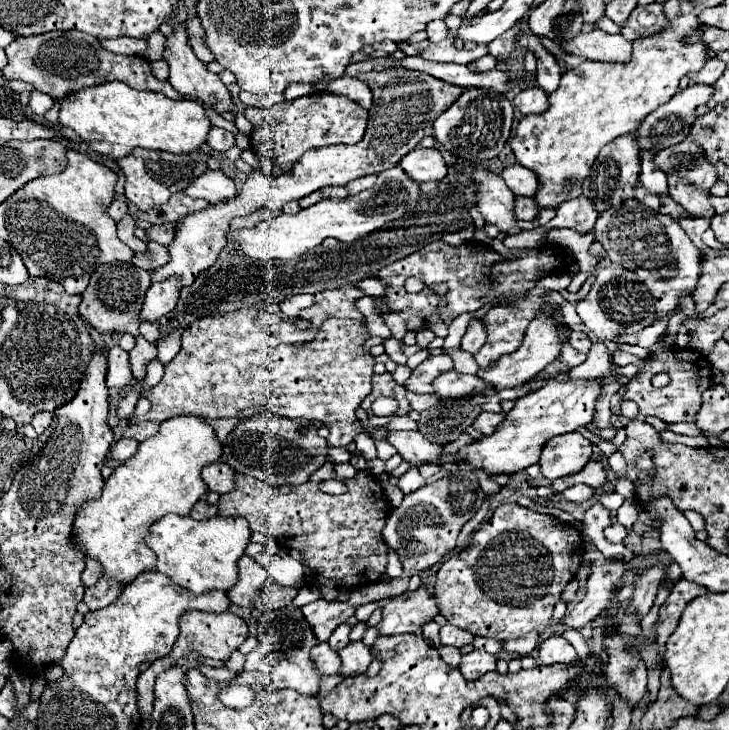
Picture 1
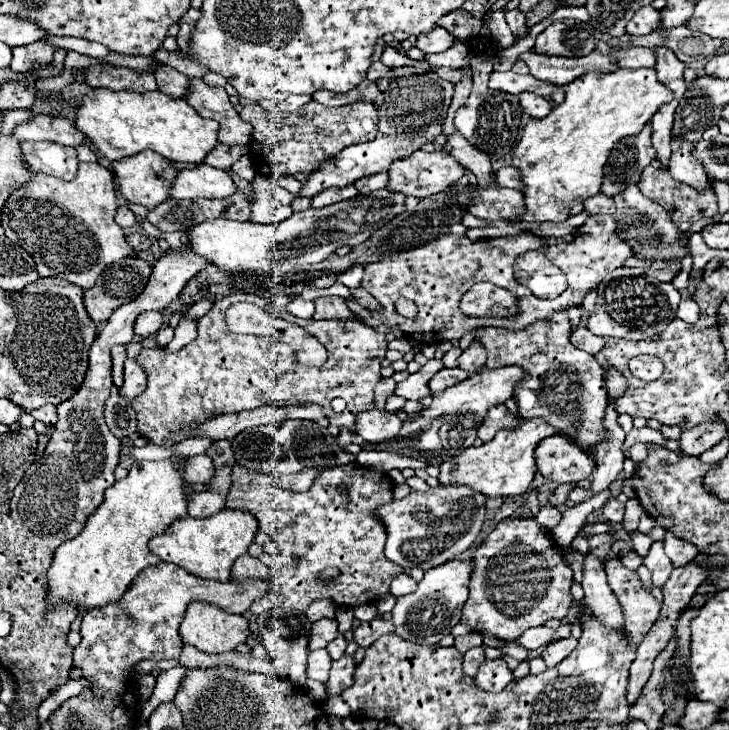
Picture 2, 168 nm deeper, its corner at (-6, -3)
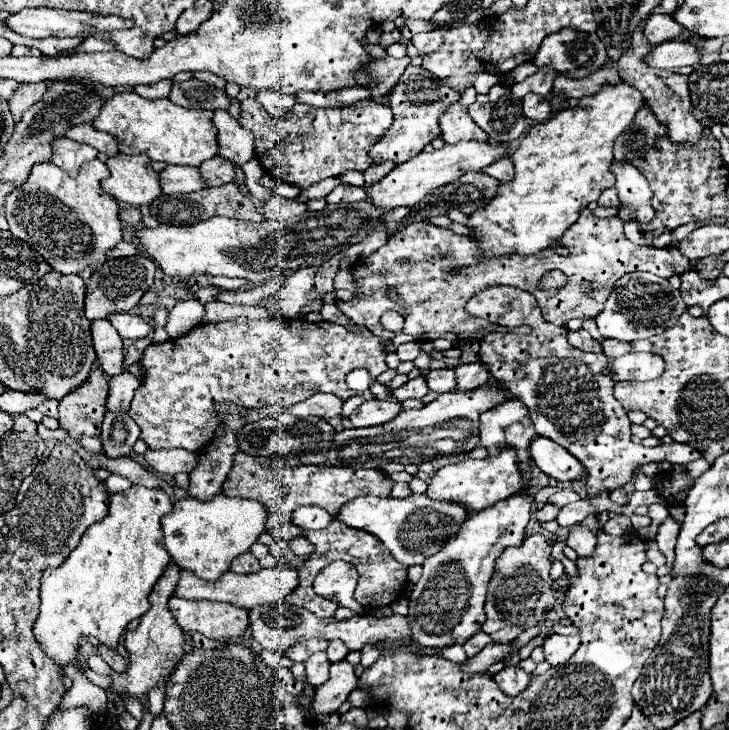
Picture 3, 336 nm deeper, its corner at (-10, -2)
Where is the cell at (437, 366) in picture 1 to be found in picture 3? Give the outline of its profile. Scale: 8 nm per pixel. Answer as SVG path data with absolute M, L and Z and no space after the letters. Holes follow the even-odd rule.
M418 375L416 379L410 379L408 383L404 383L402 387L392 391L392 395L398 401L404 401L404 399L422 399L426 393L428 393L428 387L426 387L426 377L424 375Z

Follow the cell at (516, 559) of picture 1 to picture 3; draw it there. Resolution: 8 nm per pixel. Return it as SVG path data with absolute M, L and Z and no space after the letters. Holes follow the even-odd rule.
M540 533L526 535L520 547L508 547L498 557L494 575L488 583L486 621L482 631L494 641L514 641L520 633L532 629L542 615L556 605L562 581L550 581L550 551L546 537Z

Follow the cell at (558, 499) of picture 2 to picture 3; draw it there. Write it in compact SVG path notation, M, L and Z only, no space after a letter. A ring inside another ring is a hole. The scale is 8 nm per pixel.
M546 503L542 509L538 509L536 513L534 513L534 517L540 521L540 523L544 523L544 521L552 521L552 519L556 519L556 515L558 515L558 505L554 505L554 503Z

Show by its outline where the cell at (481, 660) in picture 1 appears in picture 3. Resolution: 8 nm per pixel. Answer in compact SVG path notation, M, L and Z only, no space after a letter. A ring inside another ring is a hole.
M506 665L500 673L496 673L496 675L492 675L494 677L494 681L500 685L500 689L506 693L506 695L518 695L518 693L522 693L524 689L526 689L526 685L530 683L530 675L528 673L524 673L518 665L514 665L514 667L510 667L510 665Z

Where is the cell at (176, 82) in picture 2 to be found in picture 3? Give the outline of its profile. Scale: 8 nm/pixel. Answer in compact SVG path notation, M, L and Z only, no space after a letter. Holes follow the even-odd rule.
M198 79L174 83L168 99L176 105L194 107L194 109L216 111L216 109L228 109L230 107L230 101L228 101L224 91L220 91L208 83L202 83Z

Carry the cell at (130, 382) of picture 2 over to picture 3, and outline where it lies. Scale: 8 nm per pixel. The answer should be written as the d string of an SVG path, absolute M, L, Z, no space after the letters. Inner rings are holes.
M124 371L122 375L112 377L110 393L108 393L108 401L106 401L108 411L128 411L130 401L138 387L140 387L140 381L134 379L134 375L130 375L130 371Z

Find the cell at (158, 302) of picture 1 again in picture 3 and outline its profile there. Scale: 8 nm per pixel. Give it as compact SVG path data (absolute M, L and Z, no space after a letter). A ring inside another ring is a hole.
M112 313L108 321L116 327L116 331L124 339L142 339L142 337L148 337L154 329L144 317L132 315L132 313Z

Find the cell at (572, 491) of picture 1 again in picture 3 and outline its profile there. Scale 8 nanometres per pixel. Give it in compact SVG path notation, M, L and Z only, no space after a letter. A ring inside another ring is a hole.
M562 489L562 491L554 493L548 501L564 507L564 505L568 505L568 503L572 503L572 501L578 501L578 499L580 499L580 497L578 497L578 493L576 493L574 489Z

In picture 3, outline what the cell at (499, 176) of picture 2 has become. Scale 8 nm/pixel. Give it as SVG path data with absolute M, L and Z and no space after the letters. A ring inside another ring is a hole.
M498 159L496 163L488 165L484 169L484 173L488 173L494 179L498 179L500 183L508 183L508 181L514 179L514 165L512 165L510 159Z

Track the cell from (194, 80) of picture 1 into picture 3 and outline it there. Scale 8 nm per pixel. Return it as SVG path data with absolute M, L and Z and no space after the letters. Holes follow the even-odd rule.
M218 109L212 117L212 123L218 129L218 155L230 159L234 165L244 165L254 157L254 135L242 127L236 117Z

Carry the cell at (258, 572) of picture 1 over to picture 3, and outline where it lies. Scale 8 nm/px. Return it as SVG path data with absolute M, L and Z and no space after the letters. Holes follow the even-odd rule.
M242 553L240 557L236 557L232 561L232 567L230 567L230 571L234 571L234 573L254 573L260 569L262 569L260 561L250 553Z

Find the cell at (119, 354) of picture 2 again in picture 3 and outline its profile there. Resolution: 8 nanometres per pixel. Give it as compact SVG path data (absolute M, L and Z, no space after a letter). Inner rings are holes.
M92 321L92 343L96 349L96 359L102 365L108 377L120 375L124 371L124 353L122 353L122 337L114 331L112 323Z

